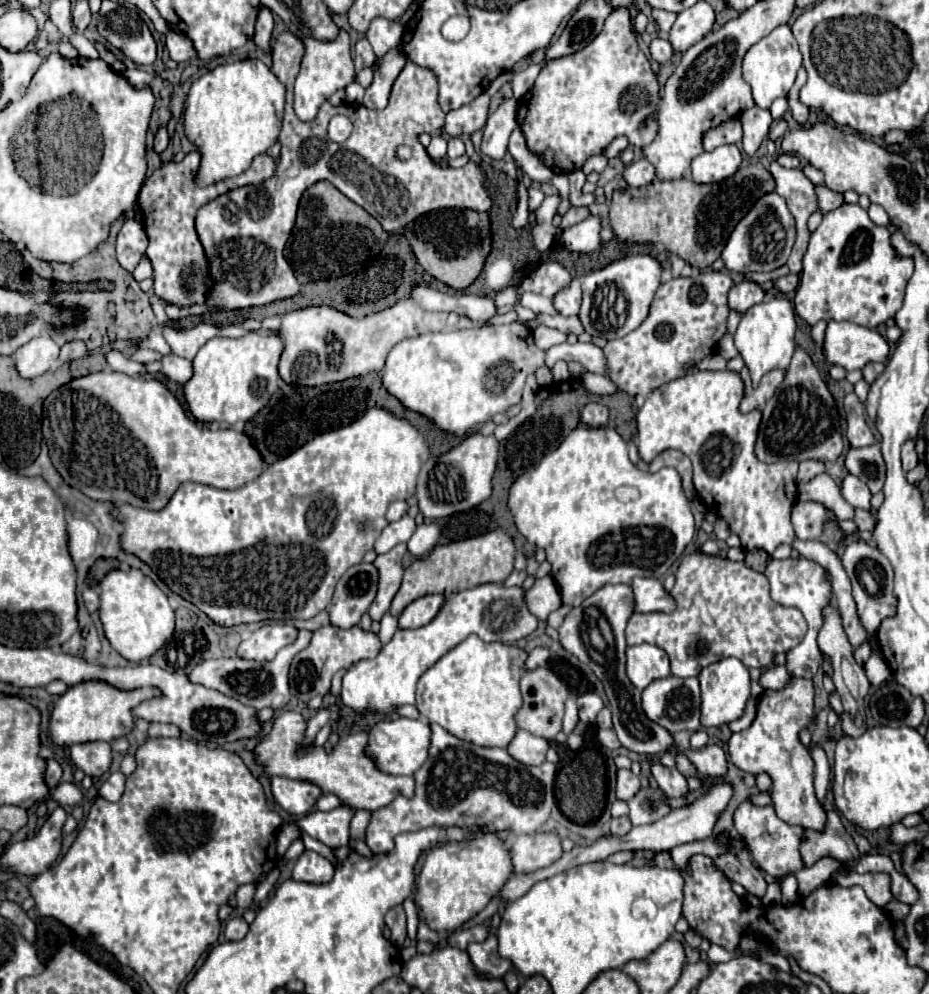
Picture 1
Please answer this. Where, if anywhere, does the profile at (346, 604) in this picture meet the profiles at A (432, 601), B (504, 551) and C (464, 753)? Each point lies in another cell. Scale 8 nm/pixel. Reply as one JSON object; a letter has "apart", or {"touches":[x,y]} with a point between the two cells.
{"A":"apart","B":"apart","C":"apart"}

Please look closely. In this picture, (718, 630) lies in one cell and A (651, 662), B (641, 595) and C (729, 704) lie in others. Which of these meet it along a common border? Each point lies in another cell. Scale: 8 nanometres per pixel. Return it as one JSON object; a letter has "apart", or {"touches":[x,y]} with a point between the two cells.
{"A":{"touches":[657,647]},"B":{"touches":[660,611]},"C":{"touches":[725,658]}}

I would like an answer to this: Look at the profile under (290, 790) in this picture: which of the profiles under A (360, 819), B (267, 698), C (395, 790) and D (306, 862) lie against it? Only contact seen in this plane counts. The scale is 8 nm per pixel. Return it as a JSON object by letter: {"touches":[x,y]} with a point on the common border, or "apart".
{"A":"apart","B":"apart","C":{"touches":[300,779]},"D":"apart"}

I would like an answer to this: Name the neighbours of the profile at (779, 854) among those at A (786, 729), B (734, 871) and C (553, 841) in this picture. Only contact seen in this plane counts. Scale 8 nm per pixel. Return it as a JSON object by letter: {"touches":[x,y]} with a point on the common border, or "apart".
{"A":{"touches":[786,821]},"B":{"touches":[751,854]},"C":"apart"}

